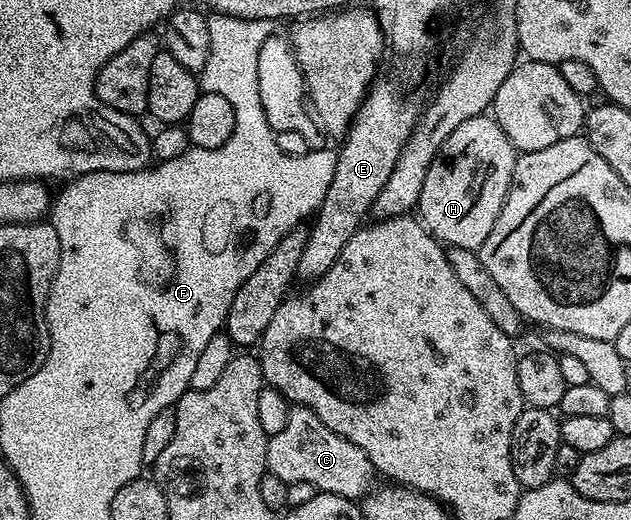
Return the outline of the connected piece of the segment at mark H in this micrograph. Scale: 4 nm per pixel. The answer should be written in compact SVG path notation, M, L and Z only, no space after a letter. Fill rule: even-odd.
M488 114L463 121L463 125L443 141L431 169L427 169L427 178L423 180L423 193L419 193L417 207L426 229L442 244L477 251L483 241L487 241L487 233L495 229L518 154L507 133L503 133Z

